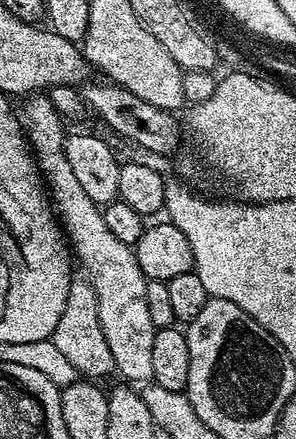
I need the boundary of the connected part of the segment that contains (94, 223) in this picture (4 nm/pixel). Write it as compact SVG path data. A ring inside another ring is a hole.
M32 94L27 97L28 105L25 106L24 112L22 111L22 123L24 131L28 137L28 142L32 150L33 156L36 157L36 165L40 167L40 174L43 183L46 185L47 195L50 197L50 203L55 211L56 219L60 222L60 227L64 229L64 235L70 245L71 251L74 253L75 259L84 267L83 275L87 281L91 284L94 294L97 296L97 308L98 318L101 322L102 333L105 334L106 343L110 346L110 352L113 354L113 362L115 364L115 371L124 375L128 382L136 382L132 380L144 380L148 382L152 380L154 374L153 365L153 351L154 351L154 334L156 333L156 327L154 322L150 322L150 310L146 307L146 286L149 279L142 274L142 270L138 266L138 258L134 251L133 245L122 242L119 238L114 238L113 232L110 231L110 226L106 226L106 218L104 217L101 205L94 202L94 198L90 198L90 194L86 194L86 190L82 190L82 186L78 186L78 177L74 175L74 170L70 170L70 162L66 162L66 137L64 137L64 127L66 127L66 121L60 112L48 101L47 95L44 94Z

